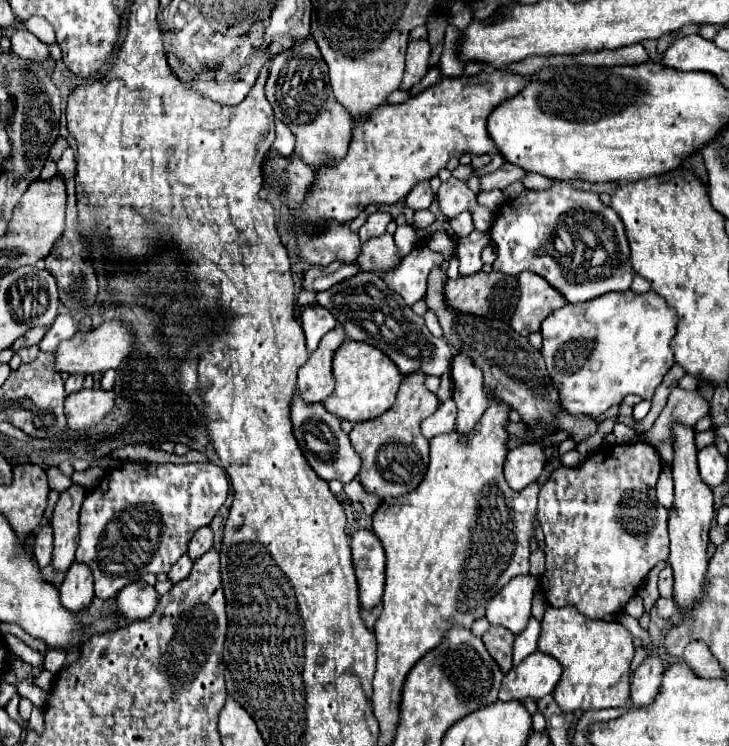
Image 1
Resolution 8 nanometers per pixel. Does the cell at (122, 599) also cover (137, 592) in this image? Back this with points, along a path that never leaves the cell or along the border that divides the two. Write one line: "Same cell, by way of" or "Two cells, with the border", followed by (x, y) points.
Same cell, by way of (129, 596)

